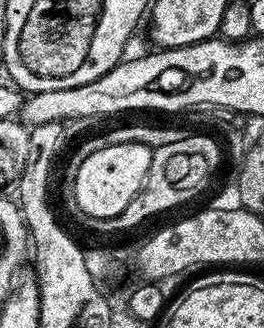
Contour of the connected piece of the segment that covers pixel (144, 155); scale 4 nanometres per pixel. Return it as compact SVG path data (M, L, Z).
M142 142L127 144L111 144L107 148L99 148L99 152L91 152L79 166L75 177L74 196L78 207L92 218L110 218L119 216L131 200L145 185L149 177L154 147Z

